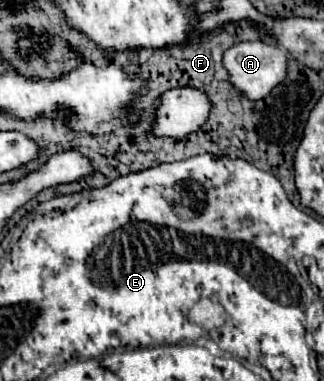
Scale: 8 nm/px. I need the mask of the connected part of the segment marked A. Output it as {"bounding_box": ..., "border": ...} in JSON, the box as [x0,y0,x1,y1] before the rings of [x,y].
{"bounding_box":[223,41,289,99],"border":[[[243,41],[233,45],[225,51],[223,57],[225,69],[231,75],[231,83],[247,97],[247,99],[263,99],[267,97],[279,83],[285,81],[289,71],[289,53],[279,43],[265,43],[257,41]]]}

